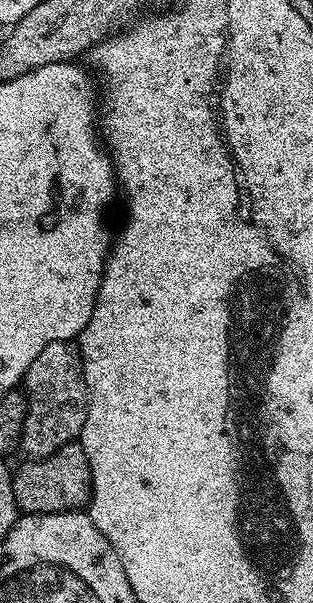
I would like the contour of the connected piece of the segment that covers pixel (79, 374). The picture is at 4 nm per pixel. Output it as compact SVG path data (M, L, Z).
M52 340L25 372L23 391L27 398L27 418L23 422L20 451L26 452L28 459L47 458L80 437L89 417L90 394L85 385L81 349L76 343Z

